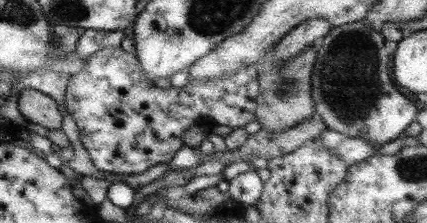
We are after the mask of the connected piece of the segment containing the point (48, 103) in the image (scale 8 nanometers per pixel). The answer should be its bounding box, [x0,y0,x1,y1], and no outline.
[18,87,61,131]

